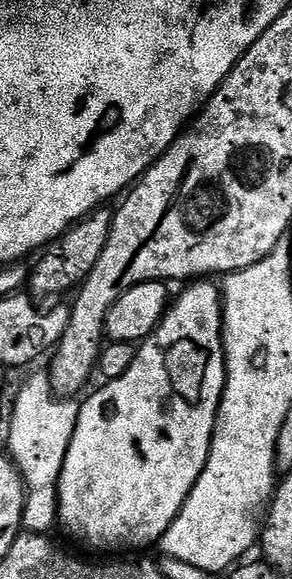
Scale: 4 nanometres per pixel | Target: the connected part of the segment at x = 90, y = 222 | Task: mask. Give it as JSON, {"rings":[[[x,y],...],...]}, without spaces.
{"rings":[[[97,208],[85,218],[81,218],[76,225],[69,226],[68,231],[61,238],[55,238],[48,243],[43,253],[35,259],[36,267],[34,265],[31,267],[30,277],[26,283],[33,299],[56,300],[59,299],[56,298],[59,294],[64,294],[67,290],[75,291],[84,285],[94,264],[98,264],[98,256],[102,256],[102,248],[106,248],[106,240],[110,236],[112,227],[112,216],[111,209]]]}

